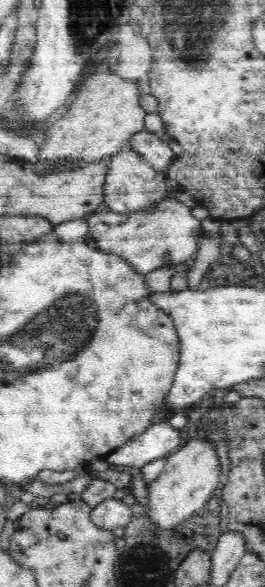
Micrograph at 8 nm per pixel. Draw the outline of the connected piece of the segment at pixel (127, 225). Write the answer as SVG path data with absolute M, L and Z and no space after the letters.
M173 196L161 197L153 201L146 209L135 209L125 214L119 212L94 212L88 218L89 236L97 242L97 248L106 253L113 253L125 258L130 264L136 266L141 273L152 272L163 266L180 264L194 257L199 250L199 240L203 235L201 223L191 214L191 208Z

